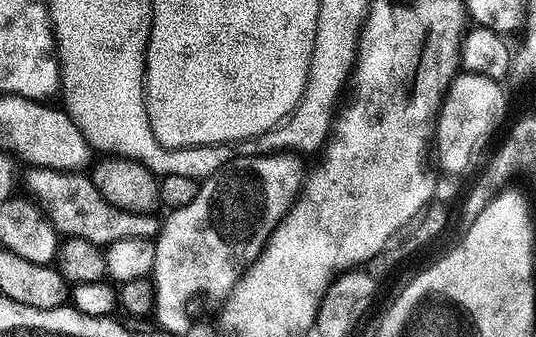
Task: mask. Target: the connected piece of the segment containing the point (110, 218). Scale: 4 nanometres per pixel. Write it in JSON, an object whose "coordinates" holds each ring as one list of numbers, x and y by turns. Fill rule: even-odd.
{"coordinates":[[29,167,28,188,31,199,44,209,48,221,56,227,61,237,82,238,86,242,94,242,107,246,122,238,146,238,152,240,160,233,161,217,152,212,131,212,118,210,118,206,110,206,102,194,94,186,91,175,83,171,59,172,53,168]]}

